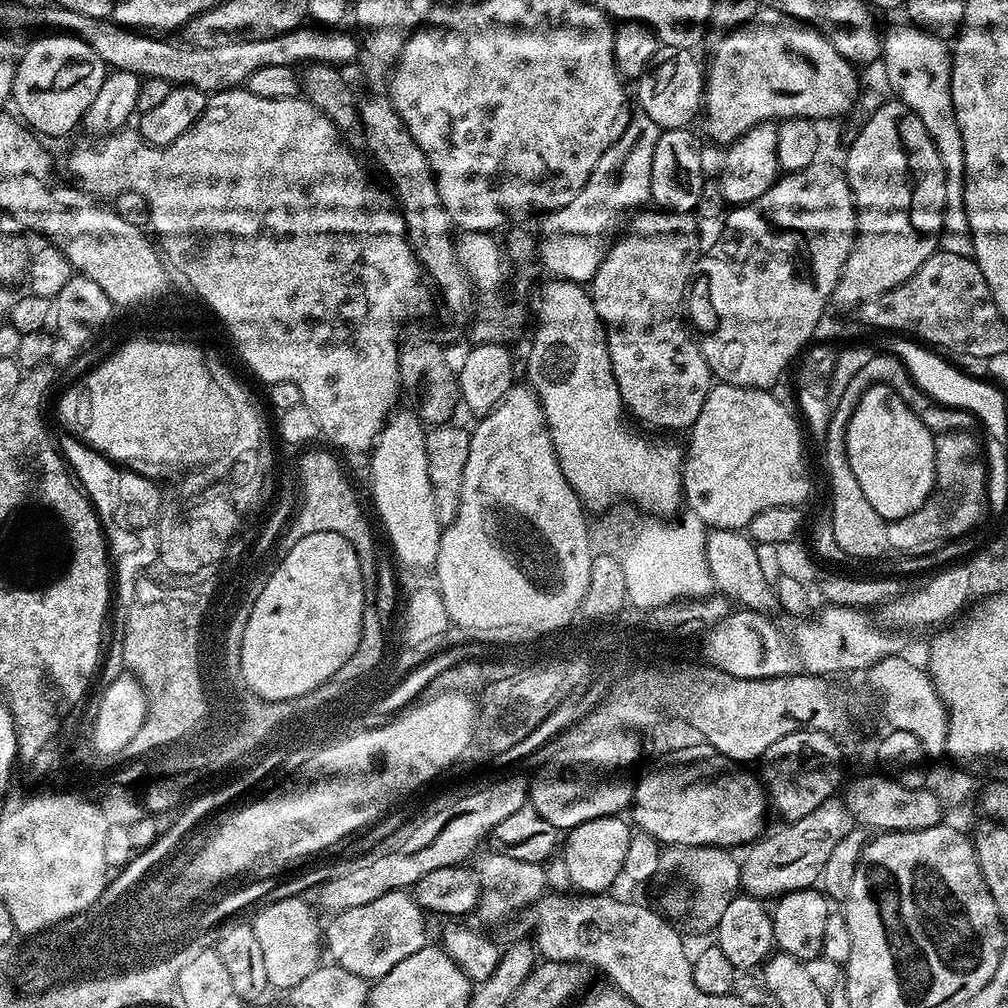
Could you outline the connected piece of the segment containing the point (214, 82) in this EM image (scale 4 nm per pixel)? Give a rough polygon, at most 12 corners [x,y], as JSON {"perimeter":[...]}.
{"perimeter":[[59,6],[16,28],[77,36],[109,69],[205,94],[262,66],[340,66],[350,33],[301,26],[274,38],[190,48]]}

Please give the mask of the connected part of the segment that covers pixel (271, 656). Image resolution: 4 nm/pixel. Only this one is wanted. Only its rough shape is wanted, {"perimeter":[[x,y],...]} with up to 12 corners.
{"perimeter":[[310,534],[270,575],[241,642],[264,700],[322,686],[362,634],[362,566]]}

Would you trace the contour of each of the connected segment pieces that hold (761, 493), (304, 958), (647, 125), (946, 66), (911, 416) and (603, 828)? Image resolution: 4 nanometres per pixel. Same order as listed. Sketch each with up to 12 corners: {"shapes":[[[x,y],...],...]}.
{"shapes":[[[713,383],[687,433],[683,503],[709,529],[800,506],[801,421]],[[303,895],[250,920],[273,989],[321,963],[322,920]],[[633,112],[578,197],[541,219],[537,257],[591,283],[620,216],[651,199],[662,129]],[[907,18],[882,32],[884,76],[942,158],[940,248],[974,257],[952,54]],[[885,384],[862,394],[846,458],[883,520],[935,486],[934,433]],[[623,815],[567,829],[564,872],[580,894],[620,880],[634,828]]]}

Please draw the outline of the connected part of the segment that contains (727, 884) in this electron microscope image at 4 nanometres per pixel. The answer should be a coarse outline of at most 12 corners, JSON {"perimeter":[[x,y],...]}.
{"perimeter":[[665,847],[663,873],[690,878],[688,915],[713,931],[741,887],[741,863],[720,847]]}

